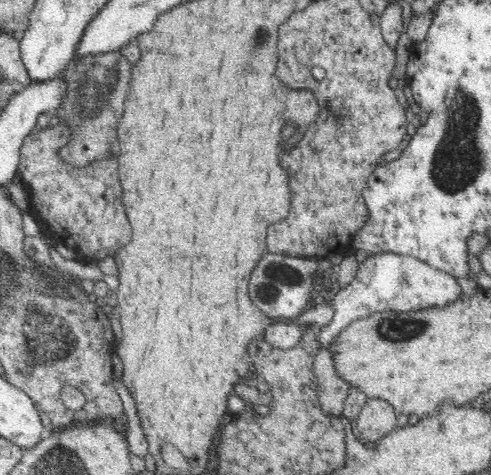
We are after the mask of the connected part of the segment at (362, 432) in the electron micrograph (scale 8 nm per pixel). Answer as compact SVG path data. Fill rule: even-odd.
M369 398L357 418L358 437L369 445L376 444L398 428L397 415L388 402L378 398Z

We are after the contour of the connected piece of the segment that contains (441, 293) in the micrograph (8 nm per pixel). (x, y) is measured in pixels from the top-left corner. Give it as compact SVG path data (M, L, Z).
M387 252L360 257L354 280L344 288L338 287L334 300L330 302L334 307L334 318L328 326L320 328L320 348L328 347L334 336L338 336L351 322L366 318L372 313L412 312L428 307L443 307L462 295L456 277L410 255Z

